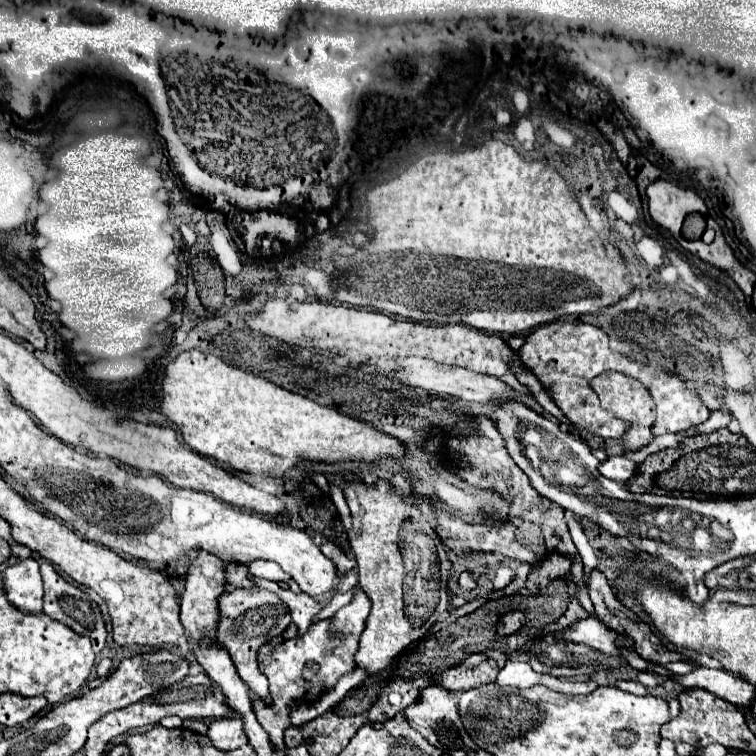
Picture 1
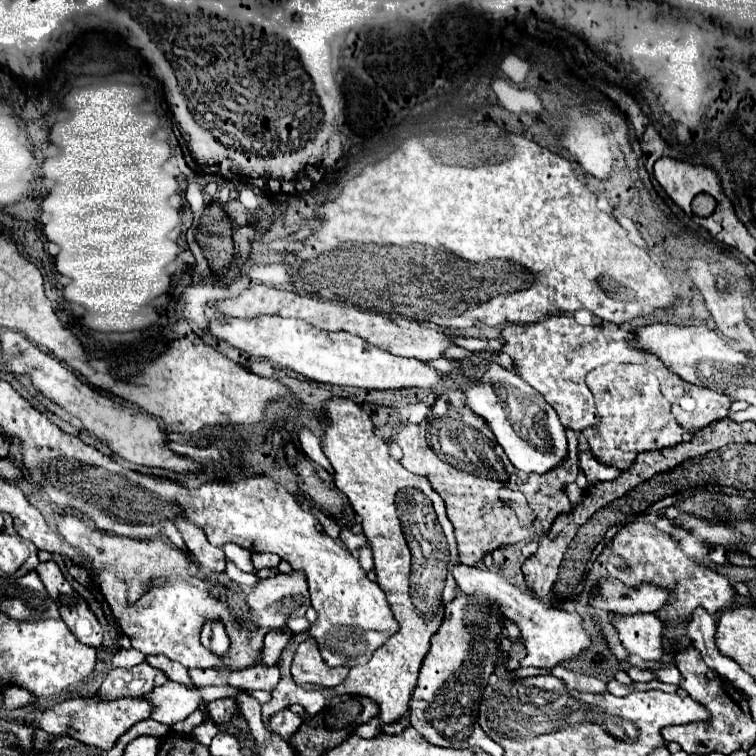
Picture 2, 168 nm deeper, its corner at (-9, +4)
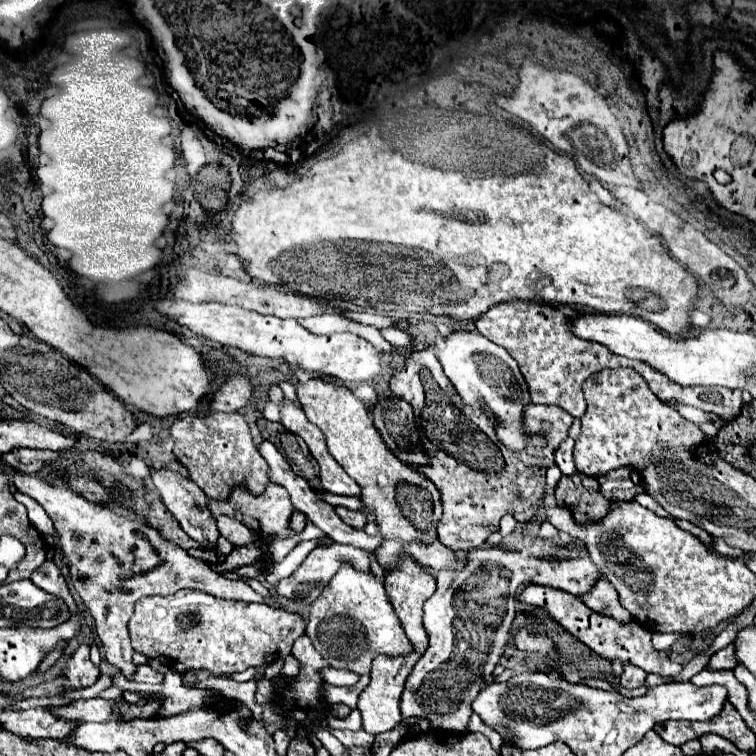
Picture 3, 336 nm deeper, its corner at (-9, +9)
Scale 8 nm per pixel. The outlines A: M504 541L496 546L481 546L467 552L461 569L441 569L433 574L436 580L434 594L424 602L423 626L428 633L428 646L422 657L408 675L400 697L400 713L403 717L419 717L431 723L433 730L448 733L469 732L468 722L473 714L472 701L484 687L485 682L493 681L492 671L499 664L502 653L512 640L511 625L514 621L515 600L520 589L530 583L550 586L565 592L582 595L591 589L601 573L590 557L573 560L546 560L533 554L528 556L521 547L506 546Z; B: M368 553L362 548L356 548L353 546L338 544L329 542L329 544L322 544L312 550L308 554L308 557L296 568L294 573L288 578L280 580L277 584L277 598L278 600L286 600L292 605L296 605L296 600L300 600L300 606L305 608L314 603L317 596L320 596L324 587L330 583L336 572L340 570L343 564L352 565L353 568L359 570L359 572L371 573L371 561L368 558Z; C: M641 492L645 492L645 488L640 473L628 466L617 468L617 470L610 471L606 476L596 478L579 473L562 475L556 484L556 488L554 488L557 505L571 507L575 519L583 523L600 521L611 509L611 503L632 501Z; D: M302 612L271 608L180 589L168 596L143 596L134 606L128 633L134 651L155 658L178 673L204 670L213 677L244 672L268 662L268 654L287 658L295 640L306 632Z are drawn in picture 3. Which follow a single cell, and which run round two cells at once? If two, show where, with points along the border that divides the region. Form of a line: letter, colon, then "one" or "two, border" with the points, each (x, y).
A: one
B: one
C: one
D: one

